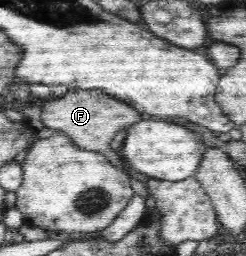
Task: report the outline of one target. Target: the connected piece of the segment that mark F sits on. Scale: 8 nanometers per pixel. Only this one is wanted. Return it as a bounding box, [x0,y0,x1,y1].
[41,89,141,169]

